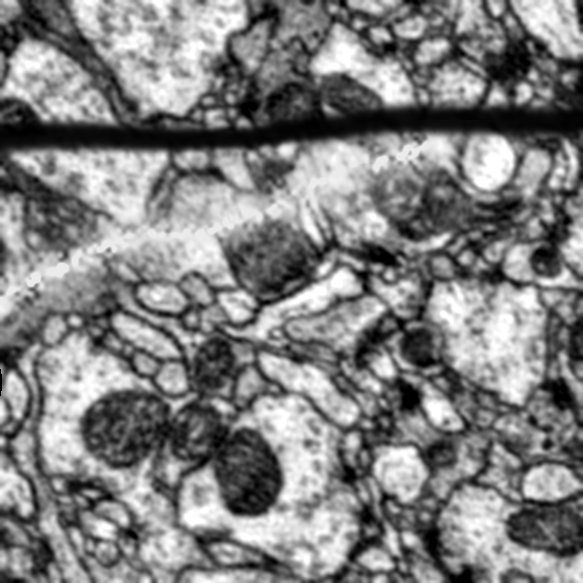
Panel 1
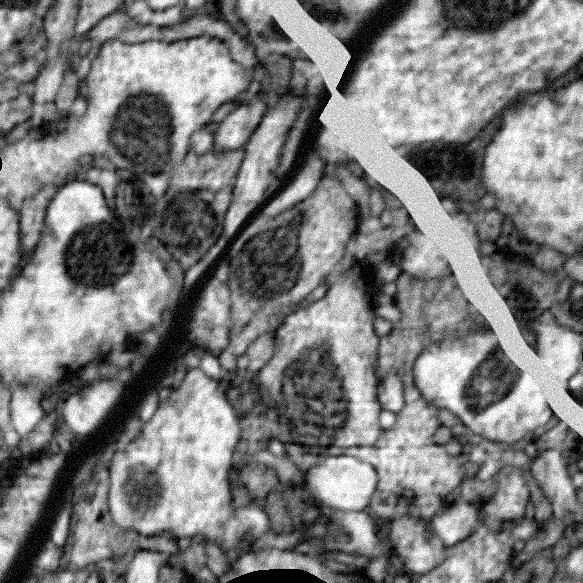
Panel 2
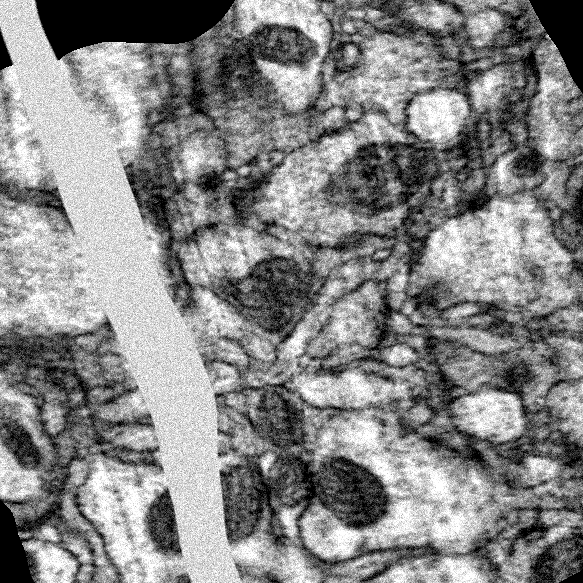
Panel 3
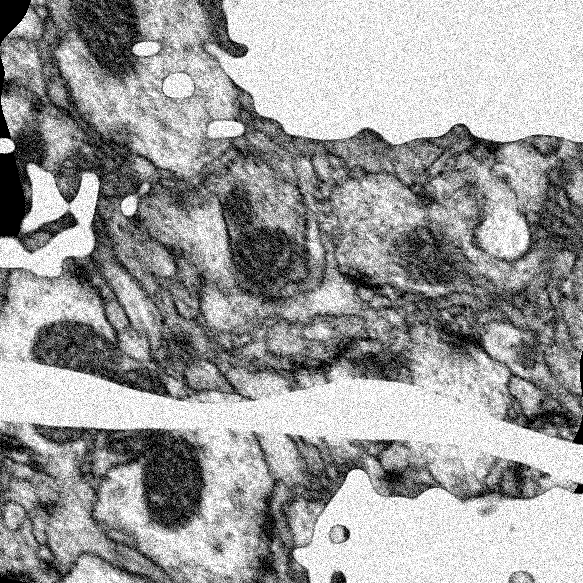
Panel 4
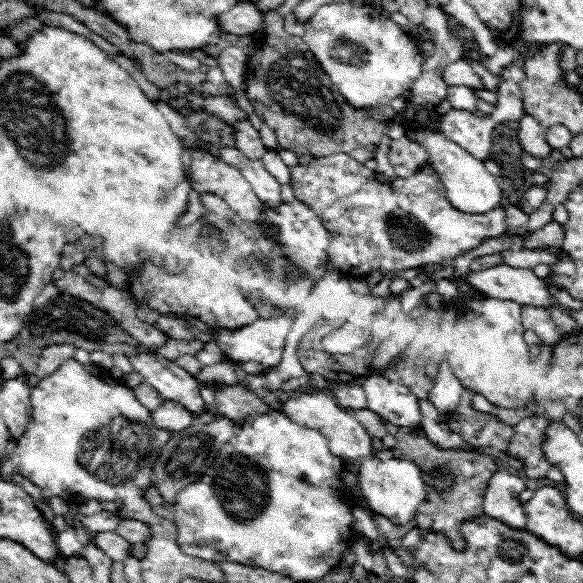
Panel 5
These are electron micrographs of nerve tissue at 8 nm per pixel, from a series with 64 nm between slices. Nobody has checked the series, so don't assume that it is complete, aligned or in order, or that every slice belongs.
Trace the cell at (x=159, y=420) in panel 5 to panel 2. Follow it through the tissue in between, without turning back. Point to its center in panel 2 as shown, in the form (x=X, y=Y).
(x=212, y=173)

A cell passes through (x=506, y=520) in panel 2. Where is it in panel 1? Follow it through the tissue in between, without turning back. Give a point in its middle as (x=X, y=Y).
(x=454, y=89)

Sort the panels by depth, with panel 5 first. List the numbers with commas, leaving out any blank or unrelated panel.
5, 4, 1, 3, 2

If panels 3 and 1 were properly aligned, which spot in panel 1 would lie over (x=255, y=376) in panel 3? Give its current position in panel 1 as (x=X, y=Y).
(x=209, y=317)

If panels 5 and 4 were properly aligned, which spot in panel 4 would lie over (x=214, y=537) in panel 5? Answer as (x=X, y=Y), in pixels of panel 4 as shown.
(x=130, y=523)

